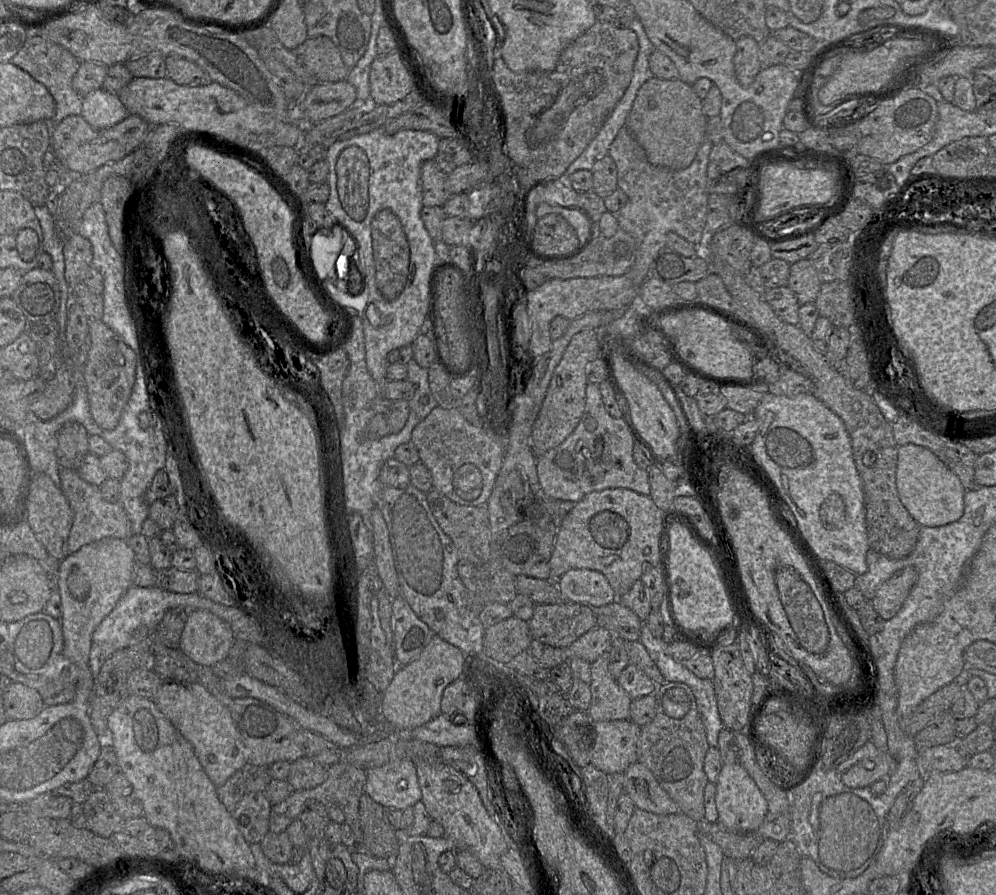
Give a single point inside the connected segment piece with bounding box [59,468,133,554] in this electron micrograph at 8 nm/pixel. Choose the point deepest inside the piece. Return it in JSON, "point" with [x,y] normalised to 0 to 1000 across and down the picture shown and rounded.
{"point":[94,579]}

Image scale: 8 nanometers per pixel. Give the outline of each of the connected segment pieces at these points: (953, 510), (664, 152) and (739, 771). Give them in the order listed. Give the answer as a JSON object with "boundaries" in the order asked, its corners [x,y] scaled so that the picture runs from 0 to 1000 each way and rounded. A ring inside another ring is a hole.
{"boundaries":[[[[902,498],[900,545],[905,562],[924,588],[947,588],[967,575],[969,546],[964,535],[930,499]]],[[[655,86],[643,97],[628,140],[647,166],[653,182],[675,190],[694,184],[709,155],[711,132],[706,126],[705,113],[695,94],[682,87]]],[[[726,854],[719,877],[721,917],[736,931],[757,931],[766,920],[771,901],[757,872],[742,854]]]]}

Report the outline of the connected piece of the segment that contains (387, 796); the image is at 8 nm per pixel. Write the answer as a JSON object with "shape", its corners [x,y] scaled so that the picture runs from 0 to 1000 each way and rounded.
{"shape":[[[413,848],[367,860],[365,886],[386,903],[406,905],[423,894],[418,856]]]}

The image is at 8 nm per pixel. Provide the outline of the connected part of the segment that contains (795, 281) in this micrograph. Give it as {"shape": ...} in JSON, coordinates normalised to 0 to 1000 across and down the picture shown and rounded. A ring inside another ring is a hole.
{"shape":[[[812,289],[794,295],[790,320],[798,327],[803,342],[817,339],[824,318],[821,305]]]}

